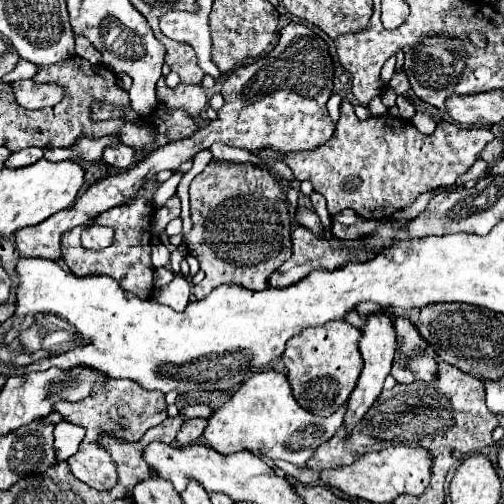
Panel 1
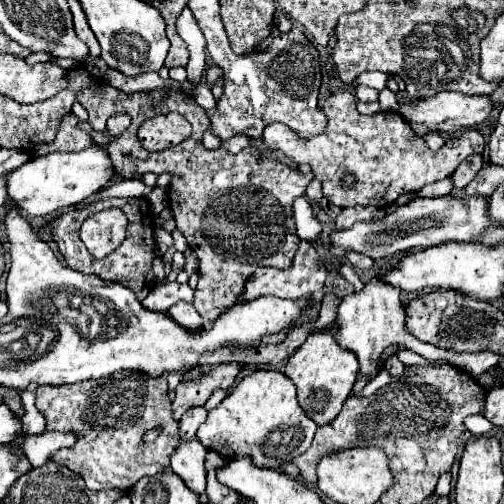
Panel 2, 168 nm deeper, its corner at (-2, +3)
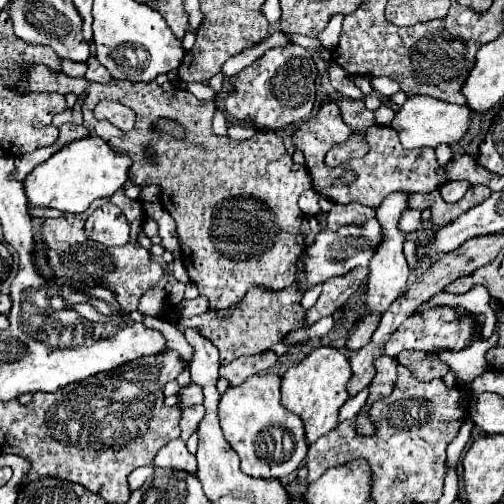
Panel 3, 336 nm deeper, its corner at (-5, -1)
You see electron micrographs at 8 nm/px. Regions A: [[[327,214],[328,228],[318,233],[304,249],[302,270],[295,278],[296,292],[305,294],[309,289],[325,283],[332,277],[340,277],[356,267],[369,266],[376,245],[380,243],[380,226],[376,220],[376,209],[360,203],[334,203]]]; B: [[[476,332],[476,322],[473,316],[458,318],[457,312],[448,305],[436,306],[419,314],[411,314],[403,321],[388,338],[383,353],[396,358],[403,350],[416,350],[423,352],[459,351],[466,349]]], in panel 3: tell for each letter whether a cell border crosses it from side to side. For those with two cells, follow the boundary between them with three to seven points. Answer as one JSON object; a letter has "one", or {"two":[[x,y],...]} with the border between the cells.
{"A":{"two":[[375,218],[370,218],[362,224],[347,224],[337,229],[328,229]]},"B":"one"}

